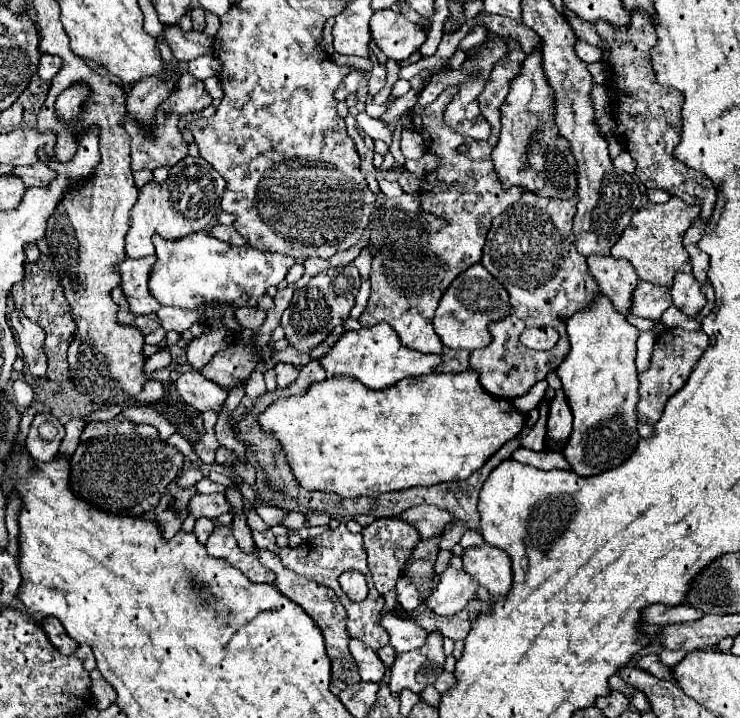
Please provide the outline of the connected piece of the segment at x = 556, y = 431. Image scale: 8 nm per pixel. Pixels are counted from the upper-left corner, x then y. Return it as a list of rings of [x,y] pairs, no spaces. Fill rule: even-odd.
[[[558,390],[556,398],[550,404],[550,414],[548,414],[548,424],[546,424],[546,434],[548,434],[548,444],[554,444],[552,450],[560,444],[566,442],[570,432],[572,432],[572,412],[566,406],[568,402],[564,400],[564,394]]]

